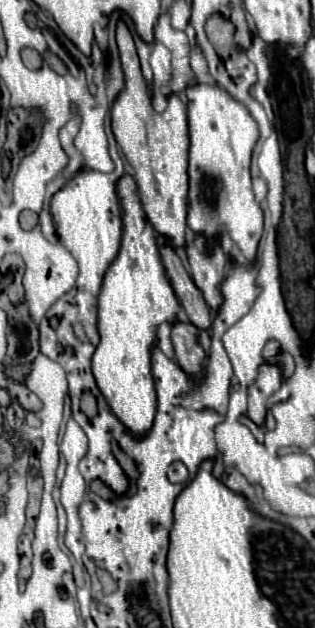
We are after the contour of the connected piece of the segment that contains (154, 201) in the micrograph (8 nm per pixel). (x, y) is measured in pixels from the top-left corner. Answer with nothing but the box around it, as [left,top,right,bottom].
[112,22,188,250]

